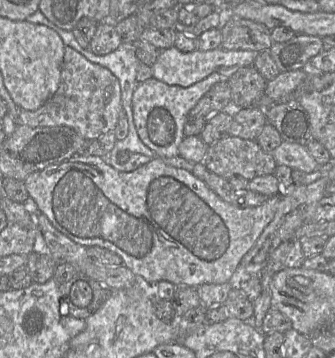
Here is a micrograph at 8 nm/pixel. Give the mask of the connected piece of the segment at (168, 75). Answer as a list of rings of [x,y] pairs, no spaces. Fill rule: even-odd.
[[[175,46],[161,50],[157,60],[151,66],[152,77],[168,85],[188,87],[211,73],[218,73],[222,78],[228,79],[241,68],[253,66],[257,52],[251,50],[226,50],[222,47],[209,51],[196,49],[191,52],[181,52]]]

